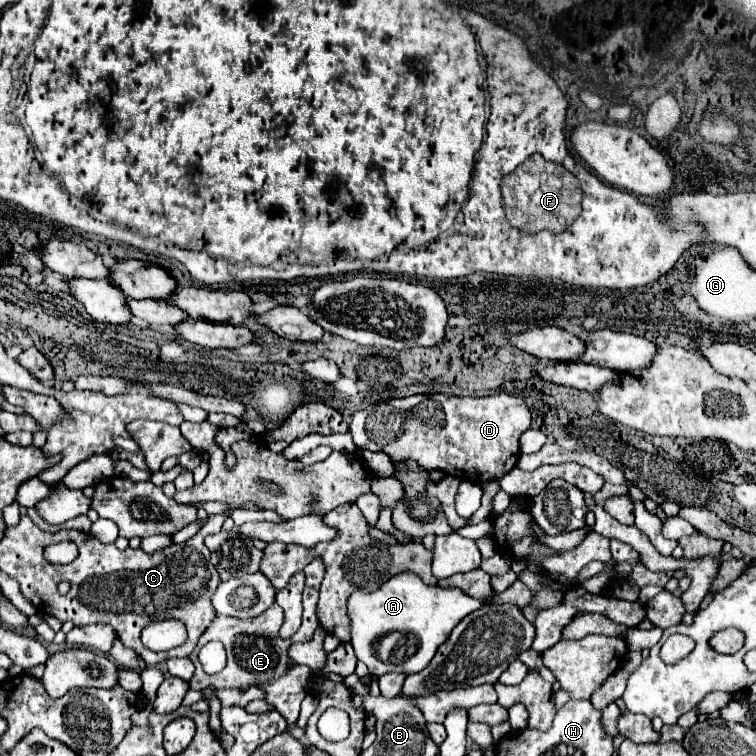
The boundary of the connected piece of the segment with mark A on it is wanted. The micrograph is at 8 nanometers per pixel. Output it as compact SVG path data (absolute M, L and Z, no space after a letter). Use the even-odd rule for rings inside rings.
M403 571L395 577L391 577L389 581L385 581L377 591L371 591L371 593L355 591L353 597L349 597L347 615L351 619L351 643L353 643L355 655L359 661L363 661L369 667L373 677L381 677L389 671L407 673L407 675L417 673L429 665L435 651L439 649L441 643L445 643L445 639L453 631L453 627L465 615L473 613L481 605L483 605L483 601L469 597L459 589L443 589L439 585L431 587L431 585L425 585L423 581L419 581L419 577L415 573ZM391 631L399 631L407 639L403 643L403 661L399 661L397 665L383 663L375 655L375 643Z

